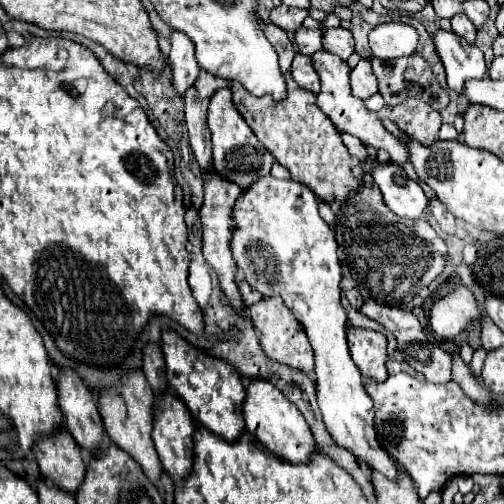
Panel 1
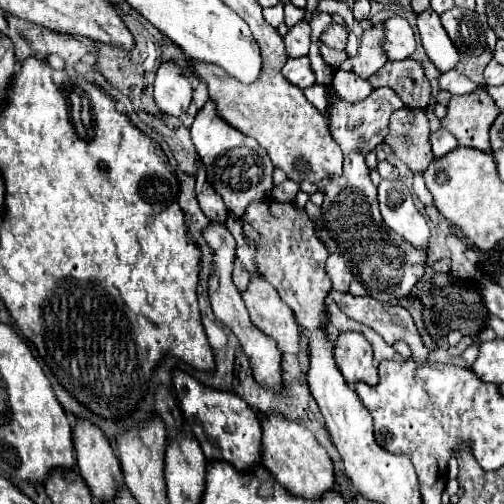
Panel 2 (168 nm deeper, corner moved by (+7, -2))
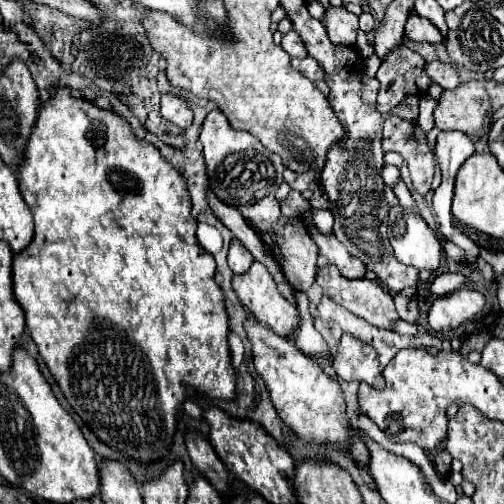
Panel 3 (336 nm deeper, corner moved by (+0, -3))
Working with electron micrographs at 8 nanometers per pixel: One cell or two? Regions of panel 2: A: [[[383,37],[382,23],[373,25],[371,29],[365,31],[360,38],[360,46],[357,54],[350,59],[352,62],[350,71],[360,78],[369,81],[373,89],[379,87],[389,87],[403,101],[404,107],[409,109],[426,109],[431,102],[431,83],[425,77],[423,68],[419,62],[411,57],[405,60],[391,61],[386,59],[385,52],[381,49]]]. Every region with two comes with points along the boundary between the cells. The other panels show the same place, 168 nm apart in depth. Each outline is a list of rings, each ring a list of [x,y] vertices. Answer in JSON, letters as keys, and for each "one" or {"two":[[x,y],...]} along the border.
{"A":{"two":[[388,60],[377,71],[368,79]]}}

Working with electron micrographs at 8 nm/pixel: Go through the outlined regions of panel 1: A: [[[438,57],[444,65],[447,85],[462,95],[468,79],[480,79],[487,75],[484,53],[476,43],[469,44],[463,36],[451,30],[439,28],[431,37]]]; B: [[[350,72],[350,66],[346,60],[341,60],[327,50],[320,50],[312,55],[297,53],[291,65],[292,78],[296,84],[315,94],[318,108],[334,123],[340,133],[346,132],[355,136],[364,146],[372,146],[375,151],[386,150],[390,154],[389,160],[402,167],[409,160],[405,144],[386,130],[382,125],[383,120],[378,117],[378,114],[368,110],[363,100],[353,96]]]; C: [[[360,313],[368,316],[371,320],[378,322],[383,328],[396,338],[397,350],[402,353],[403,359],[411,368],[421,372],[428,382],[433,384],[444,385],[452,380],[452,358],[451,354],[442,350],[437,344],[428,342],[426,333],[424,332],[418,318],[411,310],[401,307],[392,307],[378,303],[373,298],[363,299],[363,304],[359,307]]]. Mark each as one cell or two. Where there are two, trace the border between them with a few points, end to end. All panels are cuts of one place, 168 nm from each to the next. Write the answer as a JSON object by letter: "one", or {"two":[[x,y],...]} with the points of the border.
{"A":"one","B":{"two":[[311,55],[313,67],[320,81],[317,94]]},"C":"one"}

